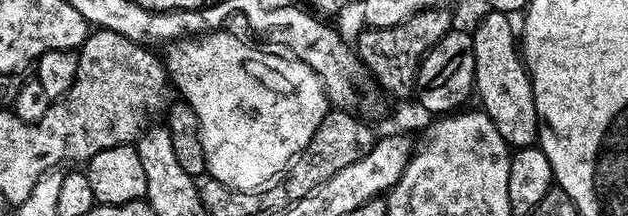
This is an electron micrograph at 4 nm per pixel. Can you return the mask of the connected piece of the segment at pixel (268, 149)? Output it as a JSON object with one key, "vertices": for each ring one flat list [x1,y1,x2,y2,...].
{"vertices":[[208,31,178,40,166,48,165,66,174,90,197,113,201,149,205,149,206,174,234,191,261,191,274,184,309,145,317,125,329,110,323,83,299,59,262,51,248,40,228,31]]}

